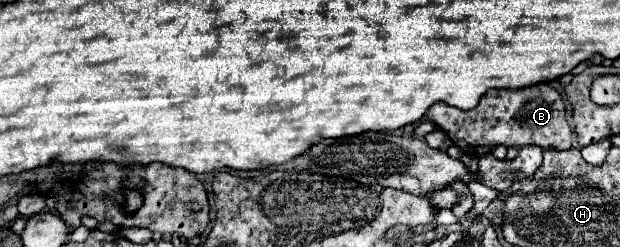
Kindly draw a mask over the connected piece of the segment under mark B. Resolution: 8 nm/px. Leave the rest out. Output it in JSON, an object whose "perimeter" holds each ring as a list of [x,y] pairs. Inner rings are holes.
{"perimeter":[[[536,84],[520,90],[488,90],[472,110],[460,110],[438,102],[428,110],[426,118],[444,130],[462,152],[476,158],[490,154],[500,144],[516,150],[530,144],[542,150],[568,150],[572,146],[572,130],[566,120],[564,102],[550,84]]]}

